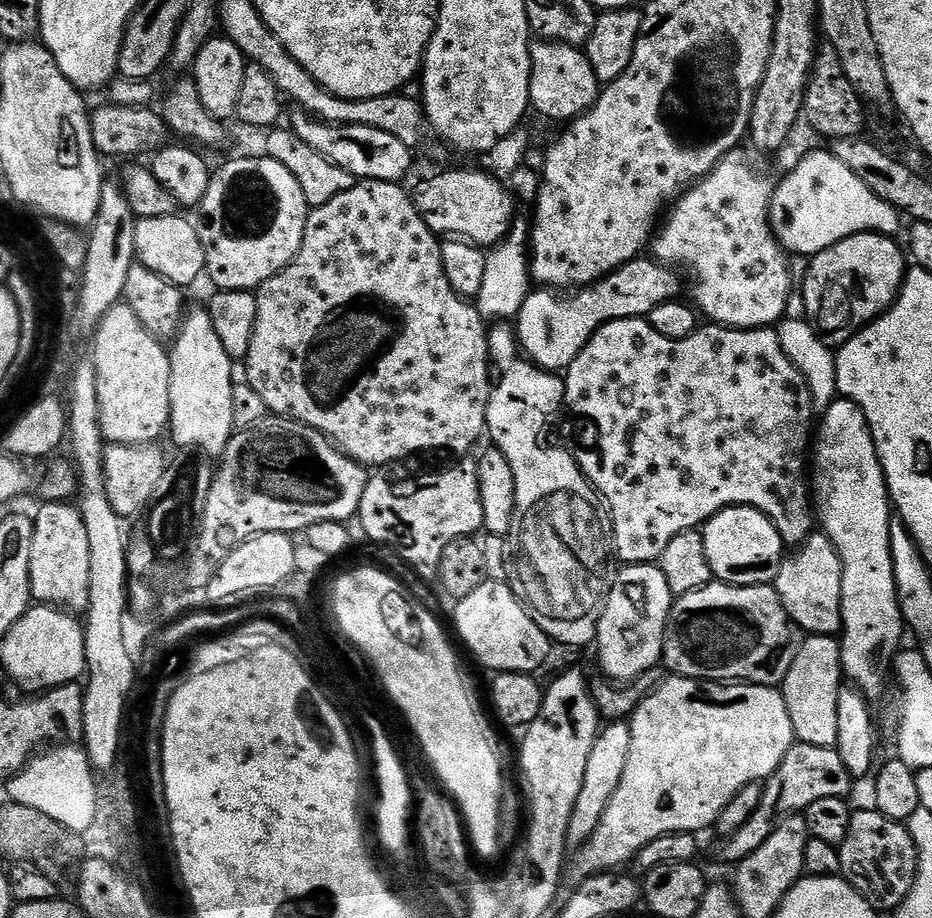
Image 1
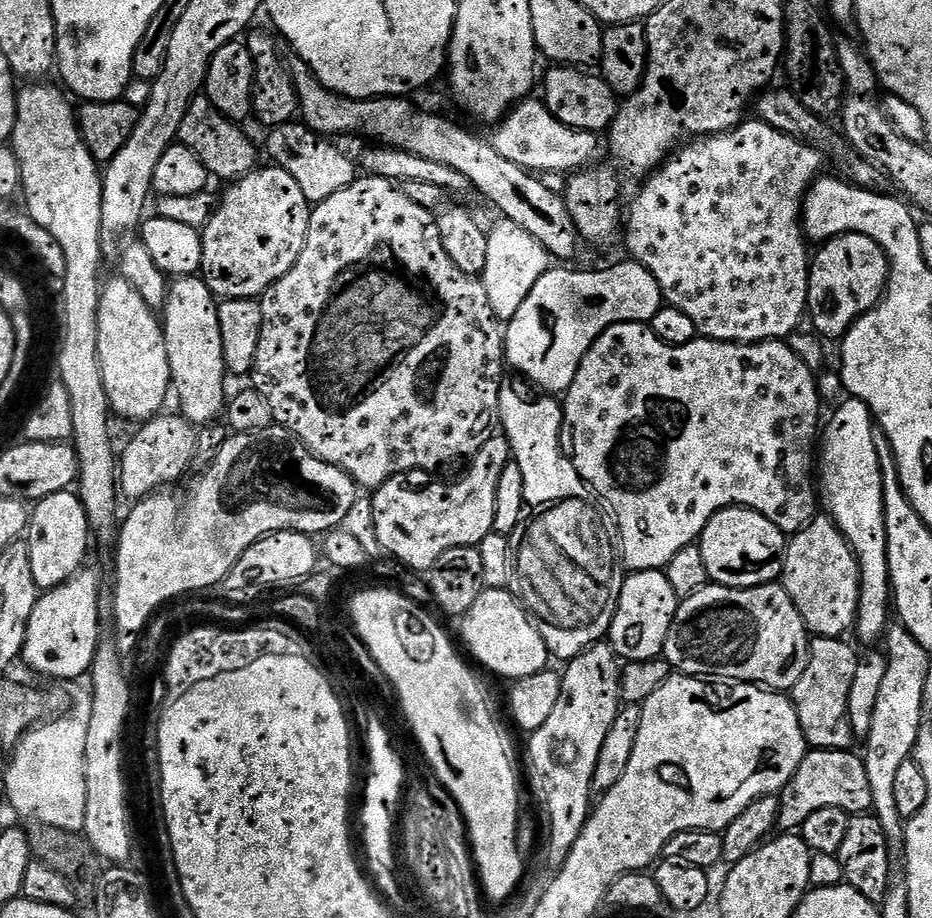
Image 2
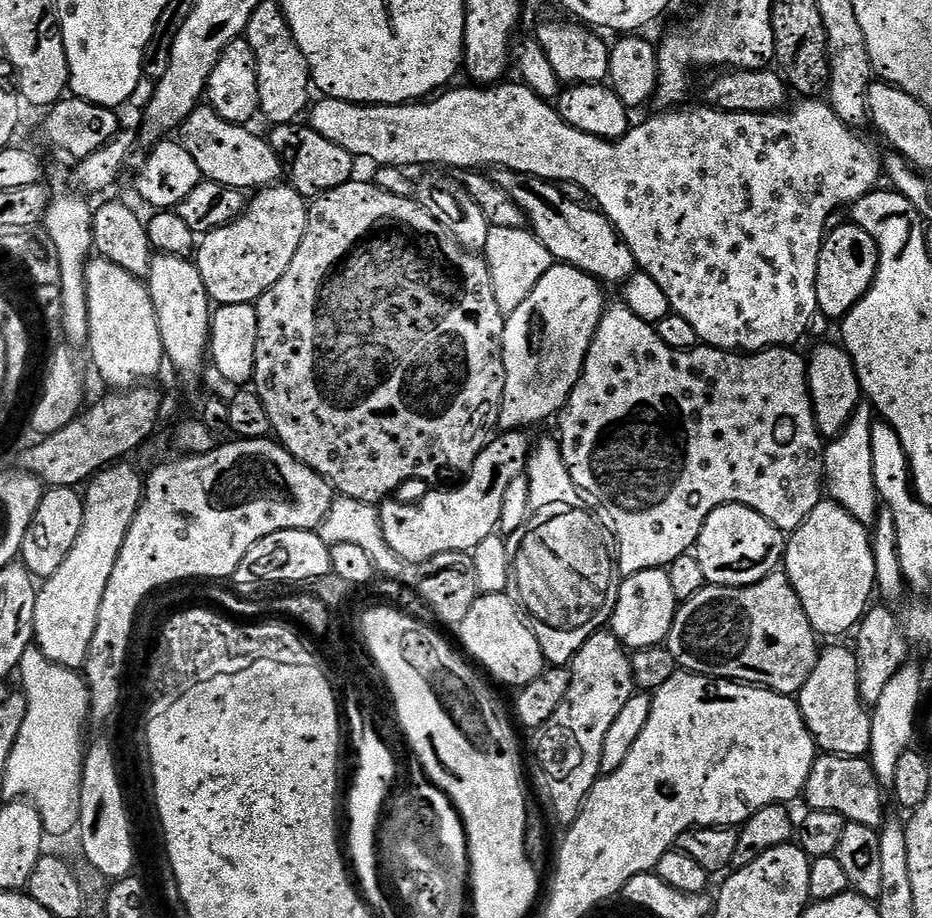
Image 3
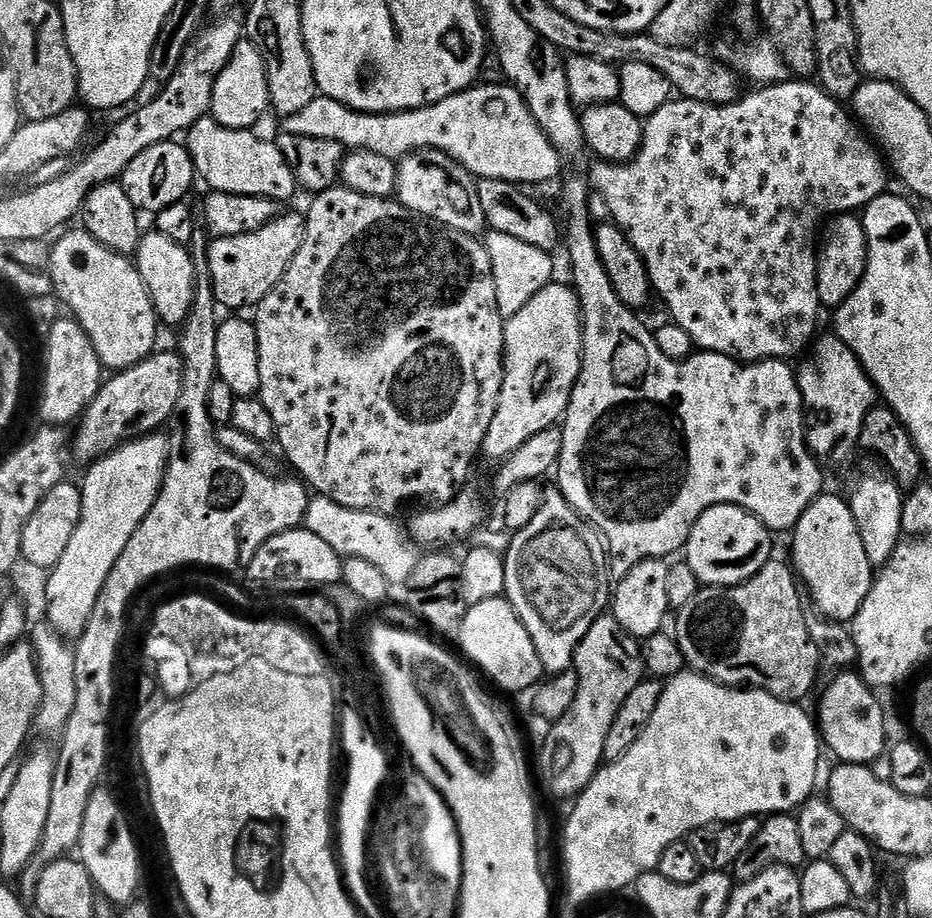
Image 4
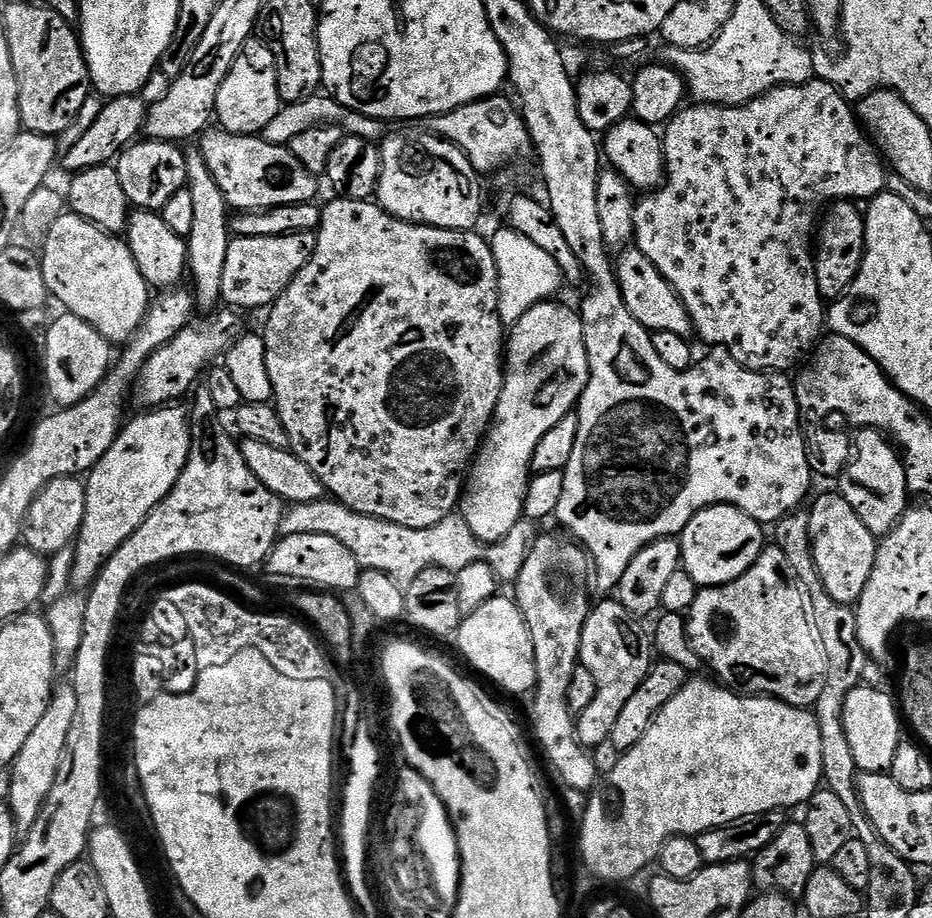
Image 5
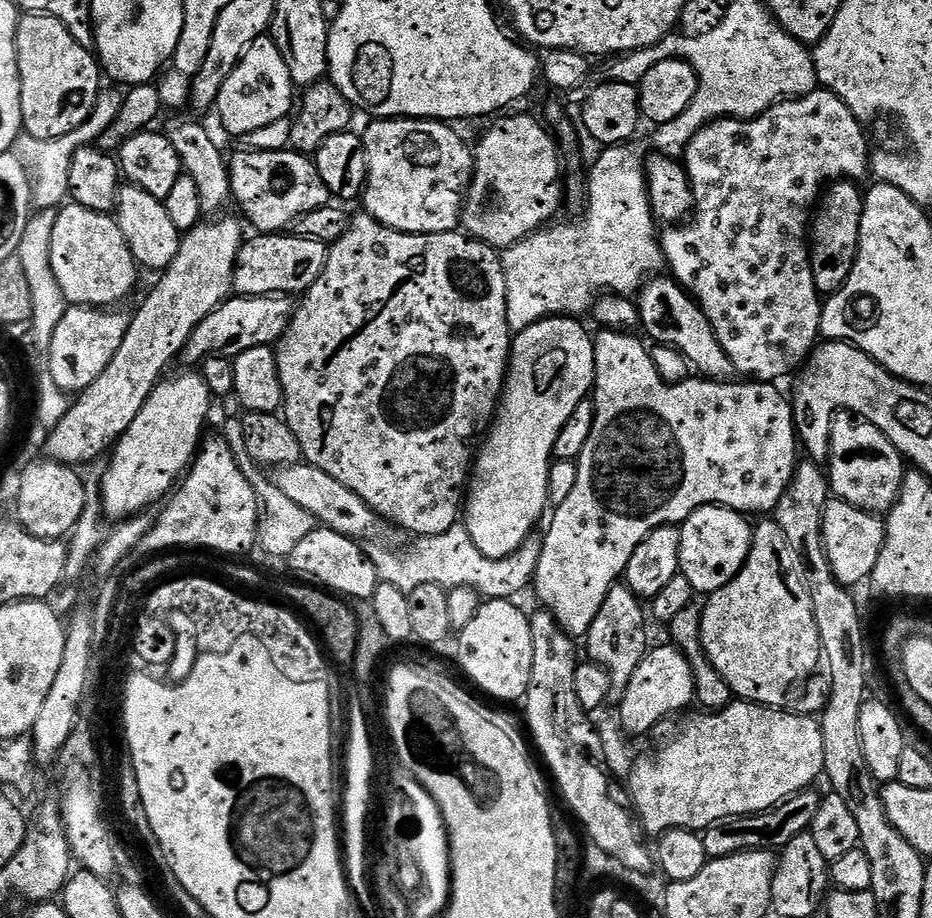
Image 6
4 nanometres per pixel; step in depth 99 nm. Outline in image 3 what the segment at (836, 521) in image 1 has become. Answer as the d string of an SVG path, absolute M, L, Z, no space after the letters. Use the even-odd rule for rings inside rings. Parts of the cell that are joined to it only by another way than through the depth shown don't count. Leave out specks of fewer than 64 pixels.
M861 406L847 417L848 425L831 441L824 450L824 483L827 499L833 500L846 510L858 523L872 526L876 523L882 501L874 486L874 412L871 407Z

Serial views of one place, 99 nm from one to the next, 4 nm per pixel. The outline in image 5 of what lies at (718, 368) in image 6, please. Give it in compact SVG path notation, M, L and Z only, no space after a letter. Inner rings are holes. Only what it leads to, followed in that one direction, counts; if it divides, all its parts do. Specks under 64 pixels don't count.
M635 246L625 247L621 252L624 253L615 257L614 267L616 280L620 284L620 292L624 295L626 302L626 310L630 310L630 314L634 314L634 318L638 318L641 326L651 333L669 332L691 337L694 329L690 314L682 298L678 298L674 286L670 286L670 282L662 278L658 266L654 266L654 262L650 262L650 258L646 258L646 254L642 254L642 250Z

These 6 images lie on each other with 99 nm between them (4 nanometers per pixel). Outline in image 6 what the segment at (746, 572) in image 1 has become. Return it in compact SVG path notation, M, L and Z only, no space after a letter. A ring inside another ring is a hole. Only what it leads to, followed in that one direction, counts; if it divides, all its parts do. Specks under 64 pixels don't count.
M709 506L699 508L680 528L680 572L690 582L697 593L711 594L726 586L742 570L752 549L753 525L747 524L745 517L732 508Z

